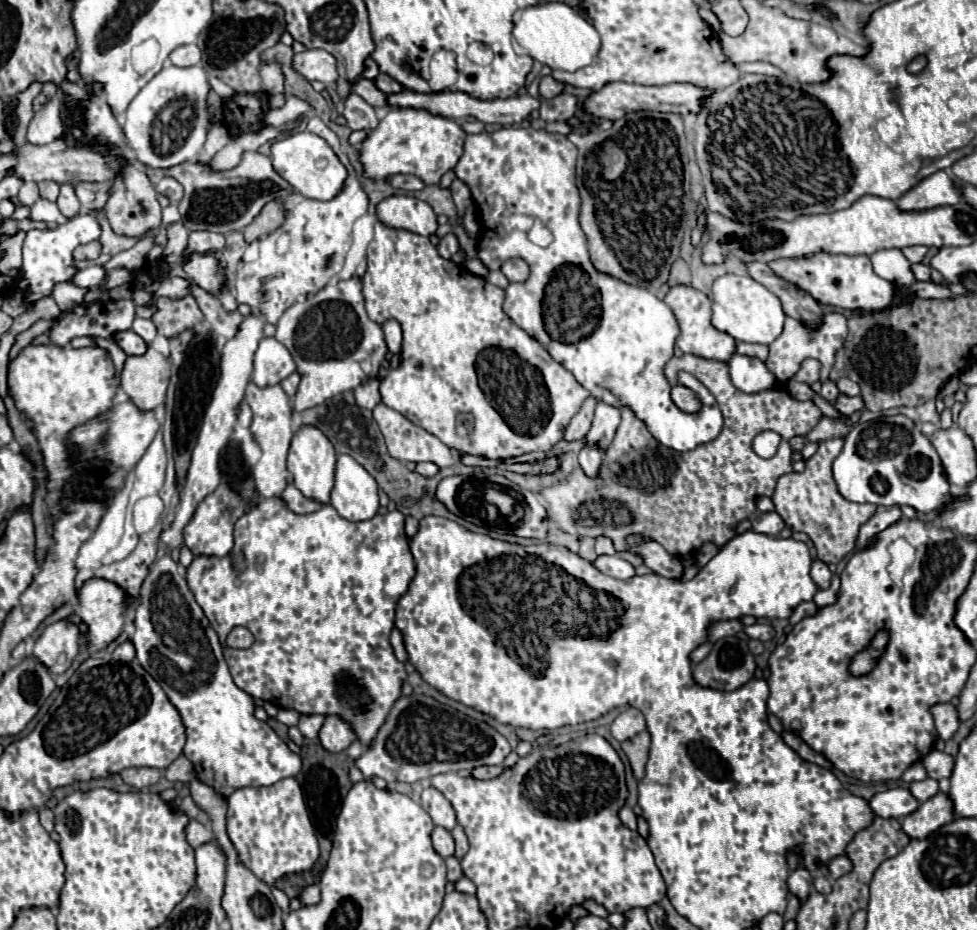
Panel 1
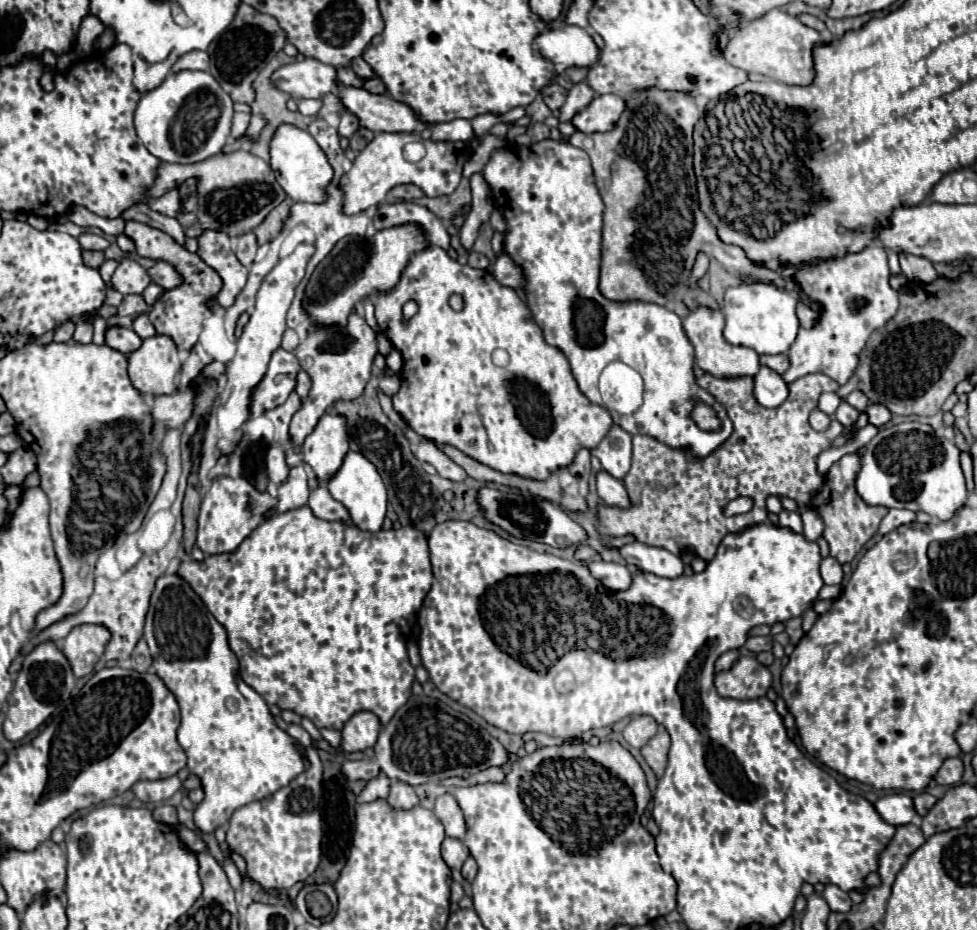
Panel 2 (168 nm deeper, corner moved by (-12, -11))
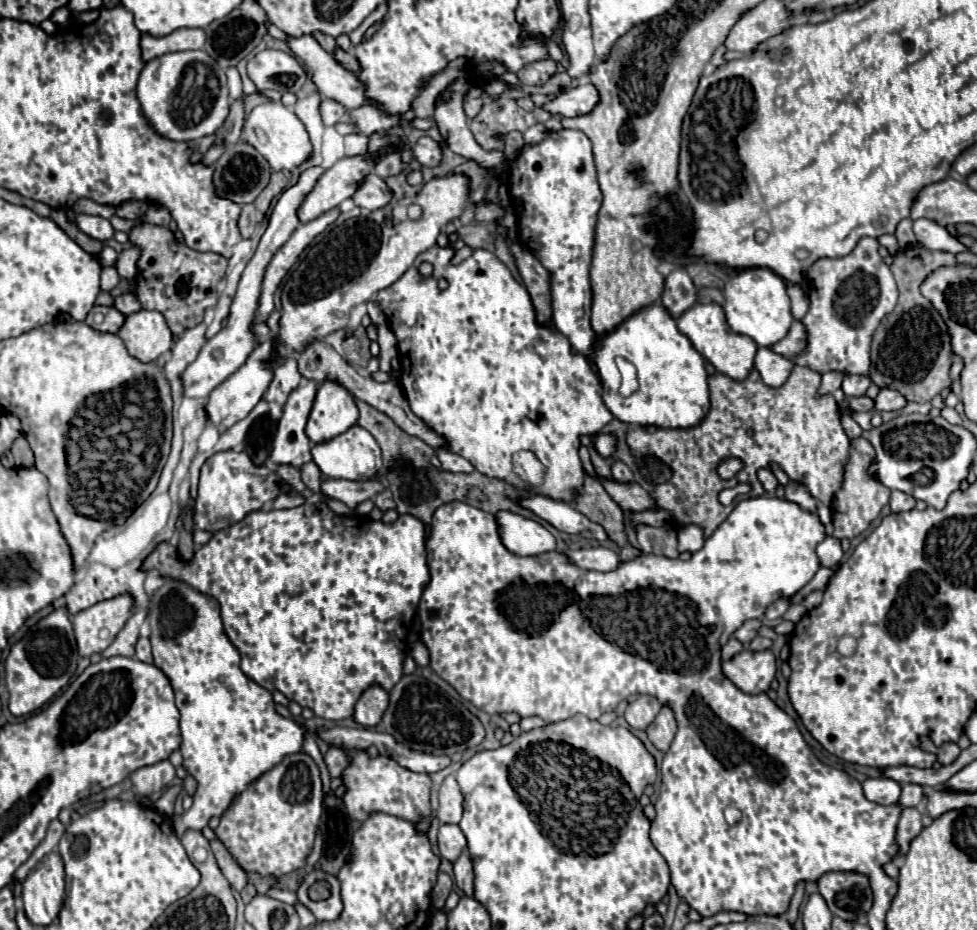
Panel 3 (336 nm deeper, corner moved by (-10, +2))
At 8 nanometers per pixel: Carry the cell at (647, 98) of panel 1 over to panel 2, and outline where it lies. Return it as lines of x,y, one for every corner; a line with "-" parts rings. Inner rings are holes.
615,94
595,96
587,108
583,108
571,118
571,124
585,134
609,132
613,130
623,110
625,110
625,98

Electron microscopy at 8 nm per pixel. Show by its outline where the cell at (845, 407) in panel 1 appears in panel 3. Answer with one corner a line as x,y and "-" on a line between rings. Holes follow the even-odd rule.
881,389
877,399
875,399
875,409
881,413
881,411
897,411
897,409
903,409
905,407
905,397
899,395
897,391
893,389

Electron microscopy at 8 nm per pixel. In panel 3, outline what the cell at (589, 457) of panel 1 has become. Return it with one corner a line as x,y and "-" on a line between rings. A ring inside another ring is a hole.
587,469
587,473
601,481
603,489
609,493
609,497
611,497
625,513
627,513
627,511
629,511
629,513
631,513
631,511
645,511
645,509
655,507
651,495
649,495
641,485
637,485
635,481
621,483
621,481
615,481
615,479
605,479
605,477
599,477
593,469

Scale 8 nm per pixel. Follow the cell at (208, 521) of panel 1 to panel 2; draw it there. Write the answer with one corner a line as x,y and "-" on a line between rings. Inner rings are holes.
217,476
207,490
201,512
199,512
199,530
197,530
197,546
205,554
223,554
235,550
265,518
265,514
275,508
277,498
269,492
259,492
247,478
229,478

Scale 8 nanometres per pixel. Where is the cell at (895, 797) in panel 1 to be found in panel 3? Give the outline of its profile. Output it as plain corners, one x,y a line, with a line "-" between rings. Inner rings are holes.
887,777
867,779
863,783
863,791
869,801
881,803
881,805
897,805
899,797
901,797
901,785

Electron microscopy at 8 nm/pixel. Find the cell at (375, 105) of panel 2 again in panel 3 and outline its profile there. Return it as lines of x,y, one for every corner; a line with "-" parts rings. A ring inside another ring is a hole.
303,35
303,37
299,37
299,39
289,37
287,45
291,47
291,51
293,51
301,61
307,63
307,67
309,67
309,71
311,71
311,75
313,75
315,85
319,87
319,91
321,91
327,99
339,101
339,103
341,103
343,107
347,107
347,109
359,109
361,105
377,105
377,101
373,101
373,99
367,97
365,85
361,83
361,79
359,79
355,73
351,73
351,71
347,71
345,67
341,67
341,65
335,61
335,57
333,57
331,53
327,53
325,49
321,49
321,45
319,45
311,35

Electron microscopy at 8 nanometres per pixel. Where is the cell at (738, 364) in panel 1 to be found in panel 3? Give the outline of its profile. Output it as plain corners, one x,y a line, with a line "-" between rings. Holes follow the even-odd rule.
759,347
757,355
755,355
755,369
761,373
761,379
767,387
777,389
789,377
793,363
789,359
785,359
783,355
773,353
769,347

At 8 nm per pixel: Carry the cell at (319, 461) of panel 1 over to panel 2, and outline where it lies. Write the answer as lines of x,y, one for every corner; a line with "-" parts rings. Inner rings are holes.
325,412
317,422
315,430
305,438
301,454
303,462
311,464
317,478
327,482
341,466
349,452
347,418
343,414

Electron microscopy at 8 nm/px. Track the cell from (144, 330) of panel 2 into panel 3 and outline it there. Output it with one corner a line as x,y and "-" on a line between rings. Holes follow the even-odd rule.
123,293
123,295
115,297
115,309
119,309
123,315
129,315
129,313
137,313
137,311
141,311
141,303
137,301
135,295
131,295
131,293

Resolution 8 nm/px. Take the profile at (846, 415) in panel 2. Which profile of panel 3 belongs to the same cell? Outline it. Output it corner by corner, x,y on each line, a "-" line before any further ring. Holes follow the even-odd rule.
847,397
847,411
873,411
873,399
869,399
869,397

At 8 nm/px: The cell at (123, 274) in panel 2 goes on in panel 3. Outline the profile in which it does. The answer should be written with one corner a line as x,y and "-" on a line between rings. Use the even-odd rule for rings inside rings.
105,267
103,269
103,273
101,273
101,289
103,291
109,293
113,287
117,287
119,281
121,281
121,277
119,277
119,273
117,273
115,267

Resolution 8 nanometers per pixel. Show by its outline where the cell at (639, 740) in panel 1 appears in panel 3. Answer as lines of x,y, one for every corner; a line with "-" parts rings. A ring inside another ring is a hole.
663,707
655,717
655,721
647,727
647,737
659,751
667,751
675,737
675,731
677,731
677,723
673,717
673,711

